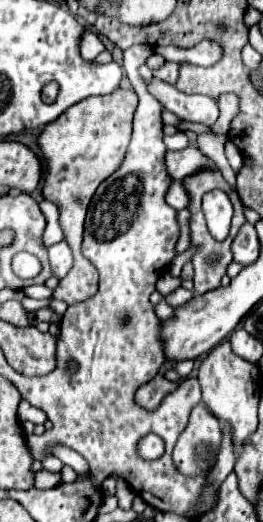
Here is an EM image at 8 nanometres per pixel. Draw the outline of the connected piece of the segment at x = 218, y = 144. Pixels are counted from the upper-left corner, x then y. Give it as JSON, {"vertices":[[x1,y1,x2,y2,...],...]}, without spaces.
{"vertices":[[213,131,198,134,198,145,200,150,208,158,211,158,222,173,223,177,230,184,233,190,237,191,236,175,228,164,225,156,224,145,227,141,227,136,217,134]]}

